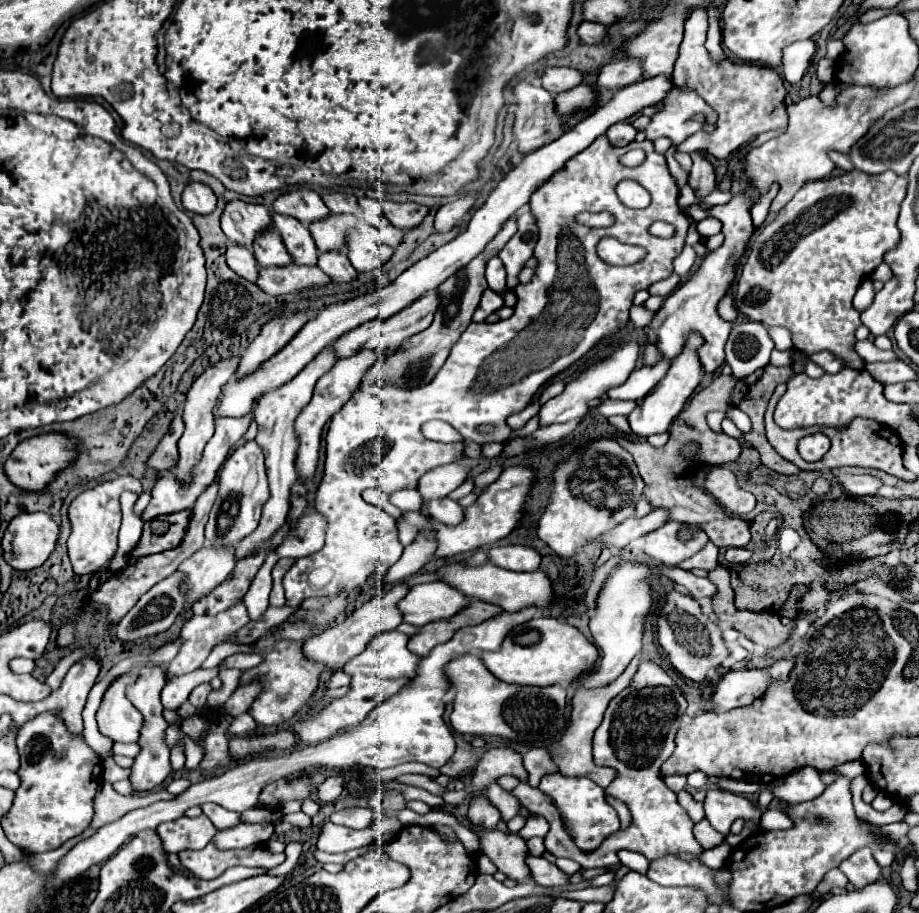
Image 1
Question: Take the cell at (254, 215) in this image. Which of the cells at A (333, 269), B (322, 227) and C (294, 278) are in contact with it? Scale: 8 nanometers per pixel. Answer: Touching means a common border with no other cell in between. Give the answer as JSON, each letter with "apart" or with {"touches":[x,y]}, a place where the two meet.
{"A":"apart","B":"apart","C":"apart"}

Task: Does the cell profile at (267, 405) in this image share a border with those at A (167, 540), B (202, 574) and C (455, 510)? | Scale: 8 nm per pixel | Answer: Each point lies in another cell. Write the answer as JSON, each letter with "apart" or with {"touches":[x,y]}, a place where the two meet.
{"A":"apart","B":{"touches":[235,553]},"C":"apart"}

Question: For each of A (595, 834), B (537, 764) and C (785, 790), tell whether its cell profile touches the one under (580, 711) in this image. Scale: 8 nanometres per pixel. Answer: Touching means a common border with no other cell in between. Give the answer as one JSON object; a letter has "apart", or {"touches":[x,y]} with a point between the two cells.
{"A":{"touches":[582,776]},"B":{"touches":[551,759]},"C":"apart"}

